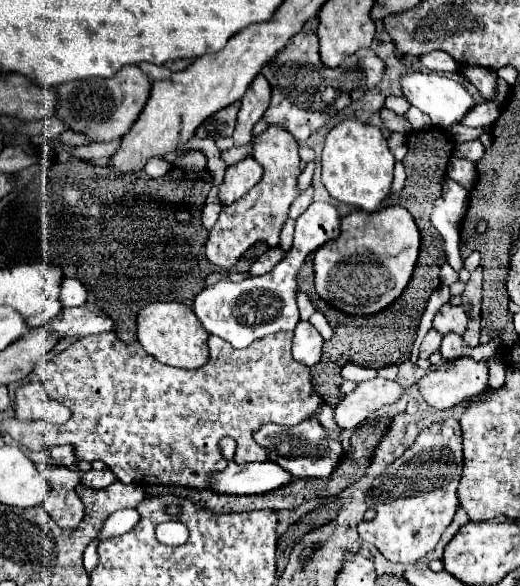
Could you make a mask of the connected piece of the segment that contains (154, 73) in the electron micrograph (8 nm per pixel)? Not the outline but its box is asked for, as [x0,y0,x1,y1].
[140,63,172,81]

